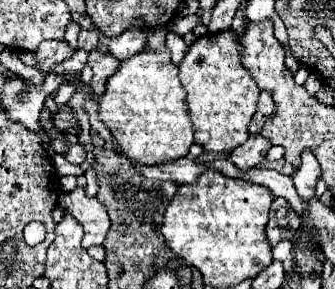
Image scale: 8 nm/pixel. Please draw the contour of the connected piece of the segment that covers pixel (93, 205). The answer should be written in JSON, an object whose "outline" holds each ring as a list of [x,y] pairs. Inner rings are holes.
{"outline":[[[76,188],[66,196],[64,208],[70,210],[74,218],[84,226],[84,240],[82,240],[84,248],[104,242],[110,228],[110,218],[106,208],[100,204],[96,196],[88,198],[82,188]]]}

